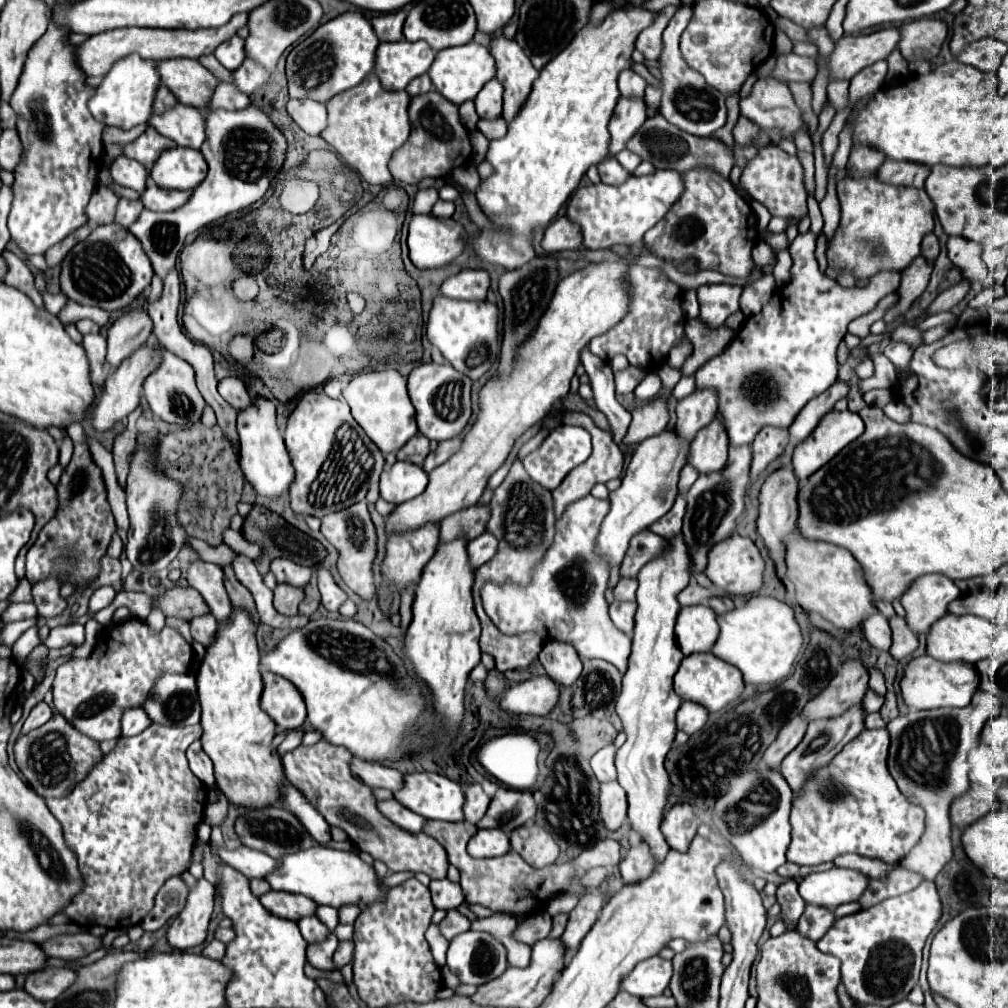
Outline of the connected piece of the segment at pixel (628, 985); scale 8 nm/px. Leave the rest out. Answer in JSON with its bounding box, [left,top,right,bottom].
[622,957,672,997]

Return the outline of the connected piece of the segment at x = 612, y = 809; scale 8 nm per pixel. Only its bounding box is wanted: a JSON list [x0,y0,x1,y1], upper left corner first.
[600,781,628,831]

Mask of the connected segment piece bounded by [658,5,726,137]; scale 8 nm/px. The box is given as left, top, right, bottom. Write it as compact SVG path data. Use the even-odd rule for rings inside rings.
M680 7L676 11L676 15L670 19L668 27L664 29L664 49L662 55L658 59L660 63L660 109L658 113L664 115L666 121L670 121L672 125L676 125L678 129L698 135L698 137L712 137L712 133L716 133L720 127L724 127L726 123L726 105L724 105L724 95L720 91L716 91L714 87L710 87L706 83L706 79L702 79L702 75L698 75L698 71L694 71L692 67L686 67L686 61L682 59L678 41L682 31L686 29L688 21L692 17L692 7Z

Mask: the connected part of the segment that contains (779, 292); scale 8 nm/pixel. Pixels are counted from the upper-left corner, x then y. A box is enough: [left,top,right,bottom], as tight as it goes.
[694,229,900,447]

